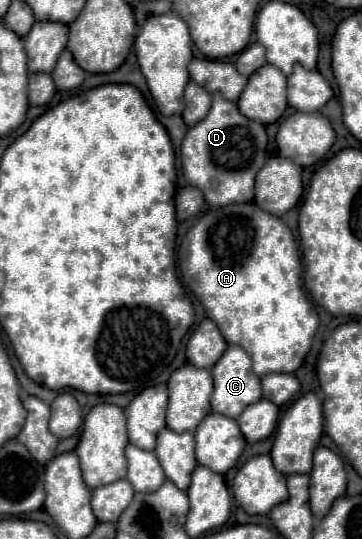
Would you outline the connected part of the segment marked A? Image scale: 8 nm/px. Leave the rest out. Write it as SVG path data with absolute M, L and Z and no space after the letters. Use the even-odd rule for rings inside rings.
M233 203L207 211L179 245L179 271L185 285L205 307L207 317L217 323L225 341L243 347L251 355L255 375L292 374L301 367L319 327L319 315L301 285L301 261L295 237L279 217L261 211L255 203Z

